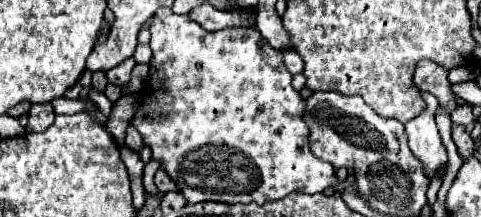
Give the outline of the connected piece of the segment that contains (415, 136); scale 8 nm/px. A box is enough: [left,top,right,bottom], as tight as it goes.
[407,92,447,177]

